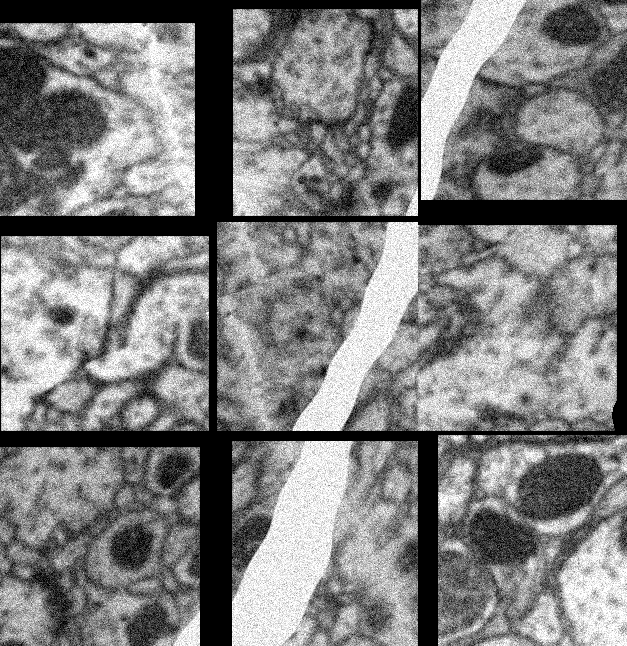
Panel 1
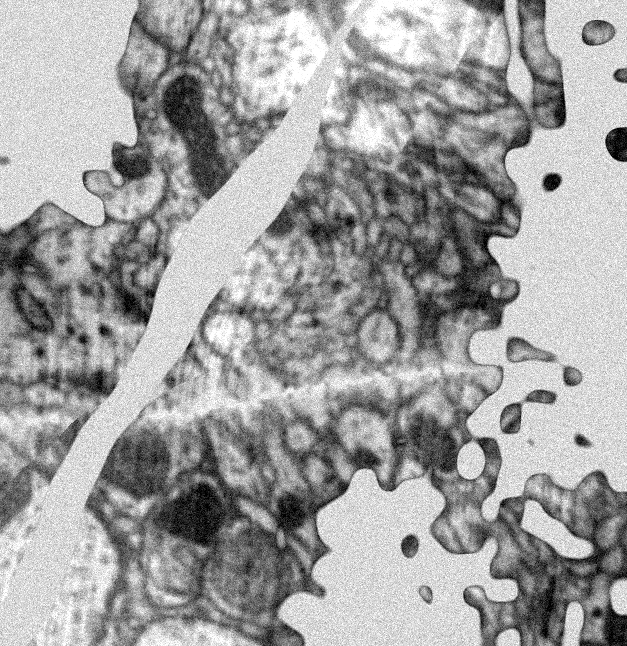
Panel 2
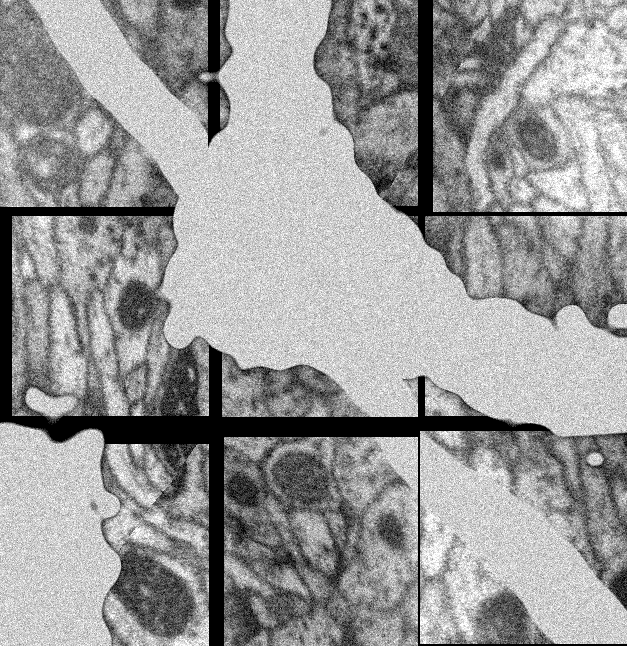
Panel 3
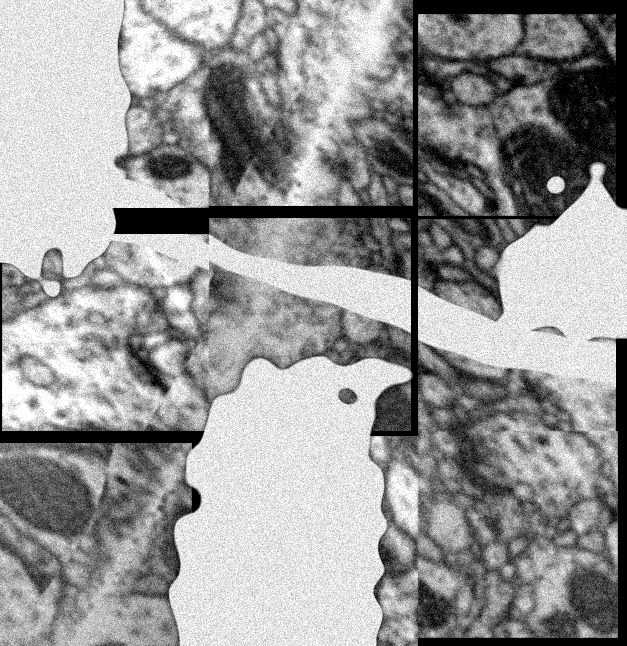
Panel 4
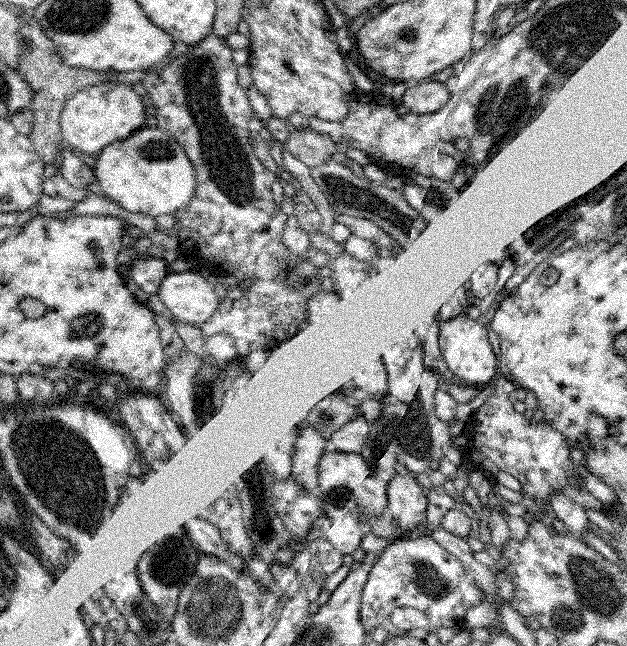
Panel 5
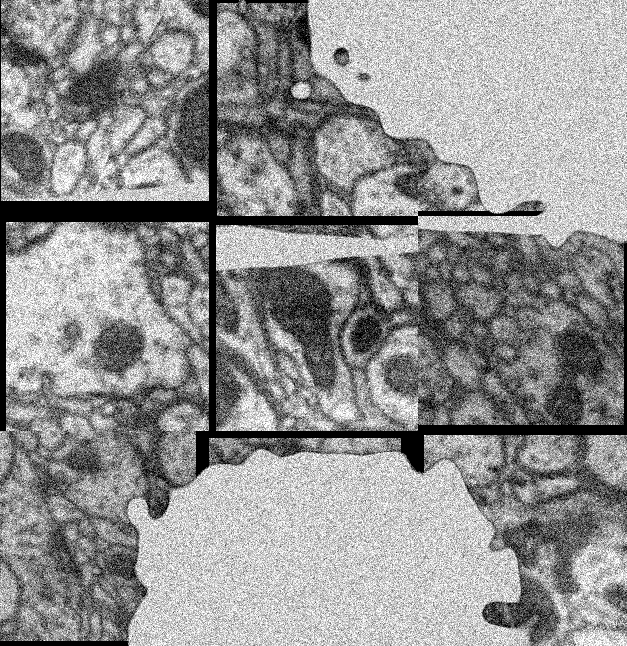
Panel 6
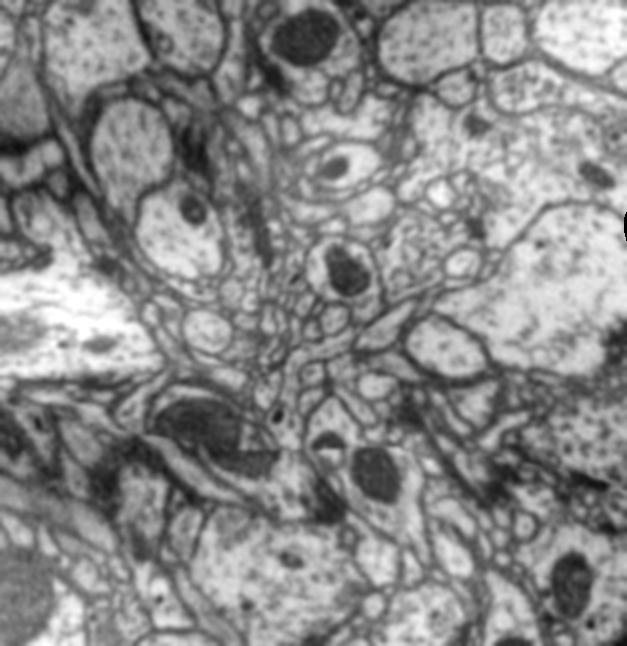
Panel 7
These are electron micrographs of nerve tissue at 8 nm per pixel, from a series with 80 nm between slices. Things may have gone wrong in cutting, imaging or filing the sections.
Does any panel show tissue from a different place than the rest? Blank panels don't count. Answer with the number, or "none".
3

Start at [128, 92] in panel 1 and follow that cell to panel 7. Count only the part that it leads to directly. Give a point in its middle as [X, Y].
[458, 88]

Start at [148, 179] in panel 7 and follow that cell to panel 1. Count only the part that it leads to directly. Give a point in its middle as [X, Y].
[560, 119]

